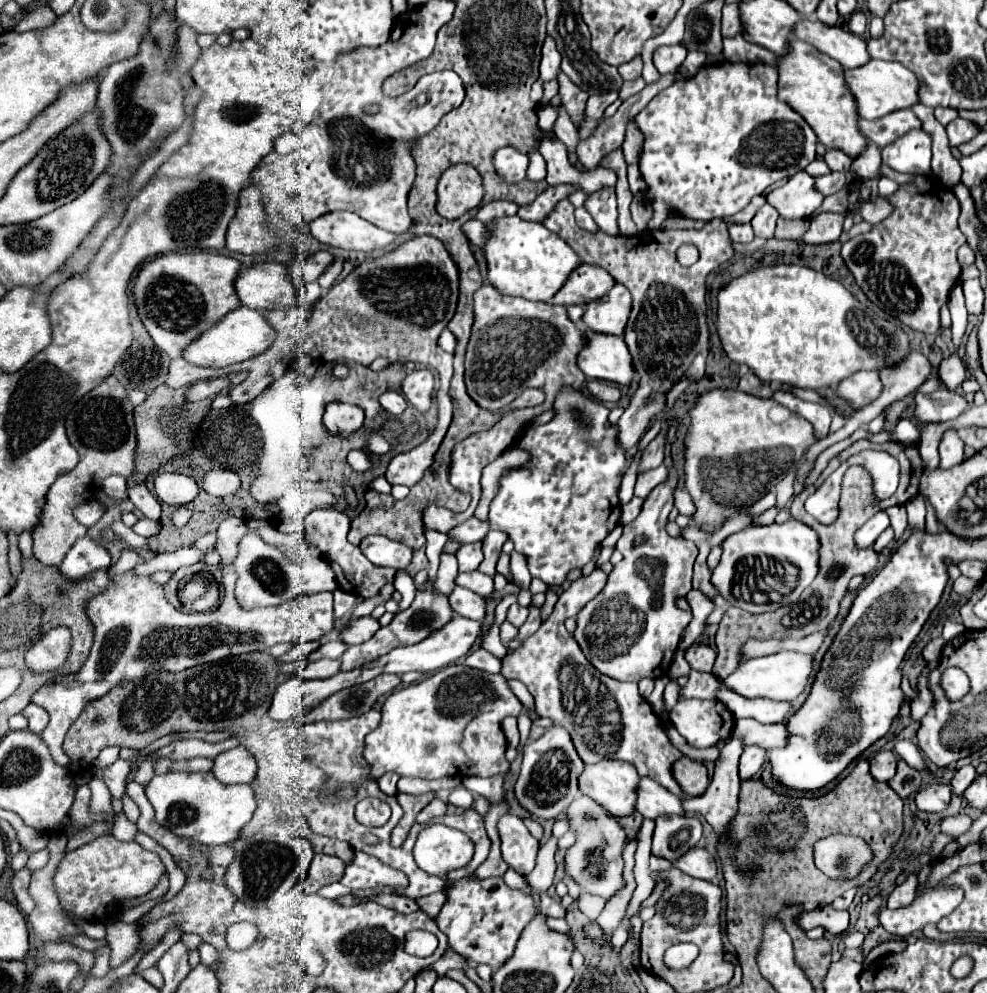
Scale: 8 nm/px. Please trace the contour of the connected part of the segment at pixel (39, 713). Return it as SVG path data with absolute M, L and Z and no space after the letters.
M29 704L21 714L29 720L29 730L35 732L35 734L41 734L43 728L47 726L47 722L49 722L49 714L37 704Z

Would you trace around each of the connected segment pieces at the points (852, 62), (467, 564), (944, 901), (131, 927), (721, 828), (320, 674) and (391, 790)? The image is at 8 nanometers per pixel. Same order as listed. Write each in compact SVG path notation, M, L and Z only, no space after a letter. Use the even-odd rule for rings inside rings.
M799 20L795 24L795 36L835 58L843 68L863 66L871 58L867 54L867 42L841 26L827 26L819 20Z
M481 542L465 544L459 548L459 554L455 554L459 560L459 572L471 572L477 570L479 564L483 562L483 552L481 552Z
M945 886L923 892L915 896L911 906L889 910L885 908L879 914L879 922L883 928L899 940L905 940L909 934L921 930L929 923L937 924L941 918L951 914L959 902L963 900L963 890L959 886Z
M115 922L107 926L107 944L111 948L111 968L125 962L137 948L139 936L135 924Z
M729 738L725 742L725 746L721 748L721 754L719 758L715 760L715 772L713 772L713 778L711 778L711 784L707 786L707 790L701 794L701 796L695 796L695 798L687 798L683 800L683 810L687 814L701 814L705 816L705 820L713 826L713 830L723 836L725 834L725 828L729 824L729 820L735 816L737 812L737 796L739 796L739 772L737 772L737 762L739 762L739 756L743 752L743 742L739 742L737 738Z
M317 660L317 662L309 662L303 670L297 672L297 676L315 680L315 678L331 678L337 672L341 672L341 660Z
M387 772L387 774L383 774L383 778L379 778L379 788L385 792L385 794L389 794L389 796L393 796L395 792L397 792L397 782L399 782L399 774L391 774L391 772Z

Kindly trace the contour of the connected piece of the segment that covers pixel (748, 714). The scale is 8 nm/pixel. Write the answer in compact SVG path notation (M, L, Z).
M721 682L717 698L727 704L735 719L751 718L761 724L775 724L783 722L791 716L789 702L775 702L771 698L743 698L741 694L733 694Z

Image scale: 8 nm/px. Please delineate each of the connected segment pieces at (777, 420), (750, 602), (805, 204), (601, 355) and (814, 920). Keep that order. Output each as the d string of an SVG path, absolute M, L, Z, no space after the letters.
M711 390L697 396L689 410L689 426L685 434L685 488L693 498L695 516L693 524L705 534L715 534L719 526L733 514L743 512L747 506L763 498L789 470L793 470L803 452L815 444L811 424L795 412L789 412L773 398L763 400L739 390Z
M789 518L783 524L747 526L721 544L721 560L713 570L713 584L731 606L751 614L763 614L795 602L817 576L819 540L803 522Z
M797 172L787 184L769 192L767 202L781 214L781 218L799 220L809 218L823 204L823 194L815 190L815 178L807 172Z
M591 330L585 332L585 338L587 346L583 346L577 358L583 374L587 378L629 386L633 378L633 366L623 338L615 334L591 334Z
M821 906L819 910L804 912L799 916L799 926L806 932L816 926L822 926L833 936L845 934L849 928L849 912L847 910L835 910L833 906Z

